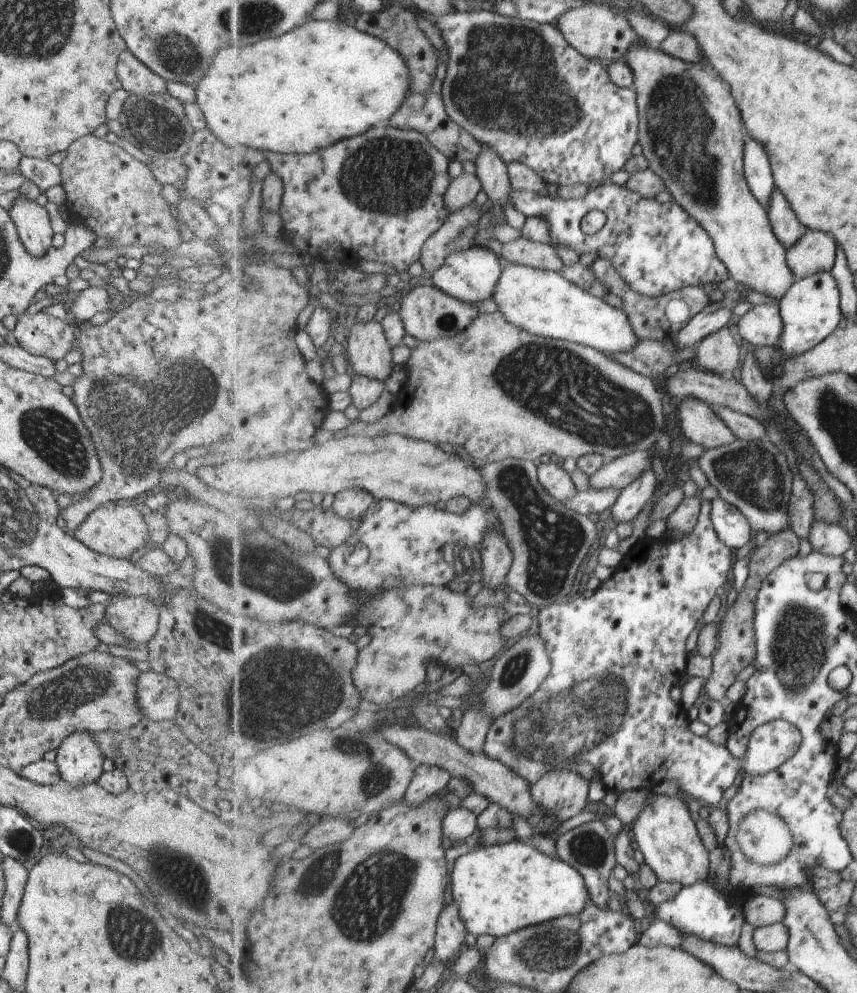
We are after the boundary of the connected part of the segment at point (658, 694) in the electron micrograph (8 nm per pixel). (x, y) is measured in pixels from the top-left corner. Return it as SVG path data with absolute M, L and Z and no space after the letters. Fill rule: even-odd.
M702 500L702 511L700 512L700 519L698 525L694 528L692 533L677 541L667 539L665 536L661 538L643 537L636 545L628 552L620 562L620 565L614 569L611 577L606 581L601 582L601 585L593 592L589 598L583 598L583 595L577 596L575 600L567 601L566 603L555 603L554 605L547 605L541 608L538 614L537 623L539 634L545 641L547 652L550 654L552 660L552 669L546 681L540 686L537 693L526 704L523 704L519 710L512 711L507 715L503 715L495 720L490 726L486 743L483 750L494 759L499 759L503 764L509 768L517 771L523 778L531 782L533 786L540 778L543 778L545 773L555 769L571 769L578 764L579 761L587 759L599 768L602 774L601 779L606 784L607 789L615 791L617 794L622 794L625 791L632 791L635 789L651 788L647 786L649 774L655 772L655 778L659 778L658 782L663 780L677 780L679 790L685 794L696 798L700 802L709 807L722 806L724 803L723 796L725 792L735 784L735 778L741 770L745 770L753 775L762 775L777 770L783 766L790 758L793 758L797 751L801 750L802 732L791 722L785 719L777 719L758 726L752 737L752 749L748 750L745 757L736 757L725 744L724 746L717 746L710 739L705 736L695 736L689 728L690 721L687 720L687 710L681 702L675 702L669 694L671 688L680 682L679 674L673 672L685 672L688 665L688 652L685 648L688 640L695 638L697 630L701 624L701 618L705 614L705 610L709 608L711 600L715 598L719 588L727 588L731 582L731 569L735 562L735 552L737 548L731 548L724 543L717 534L712 521L712 501Z

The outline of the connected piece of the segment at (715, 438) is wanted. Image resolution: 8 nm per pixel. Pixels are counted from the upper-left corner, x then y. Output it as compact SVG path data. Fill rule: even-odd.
M689 396L678 401L681 434L706 449L730 445L737 440L731 427L703 399Z

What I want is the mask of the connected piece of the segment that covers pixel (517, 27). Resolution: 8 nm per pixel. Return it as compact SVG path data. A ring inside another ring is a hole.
M472 9L466 12L453 11L447 14L442 14L441 16L431 18L434 26L440 31L440 36L448 49L448 63L446 67L446 75L443 80L443 85L441 93L444 96L444 101L446 104L446 109L448 115L457 123L460 124L469 134L472 134L482 145L485 147L490 147L492 151L495 151L509 166L511 163L523 163L528 167L531 167L538 175L546 182L547 187L549 185L555 185L556 187L563 186L573 186L573 185L587 185L595 184L595 182L609 182L609 178L623 170L625 164L629 162L629 158L633 158L633 148L637 146L637 143L640 142L640 112L638 107L638 94L634 88L626 89L623 87L618 87L610 77L610 71L607 67L603 66L601 62L597 59L589 58L587 55L581 54L574 46L571 46L570 42L567 42L565 35L562 33L562 30L558 27L557 24L553 23L538 23L537 21L526 20L523 21L520 18L507 17L502 15L499 11L491 10L481 10L481 9Z

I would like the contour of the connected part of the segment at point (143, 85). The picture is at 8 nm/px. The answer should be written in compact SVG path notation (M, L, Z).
M126 48L118 56L116 75L120 88L129 95L160 95L166 92L166 82L141 64Z

